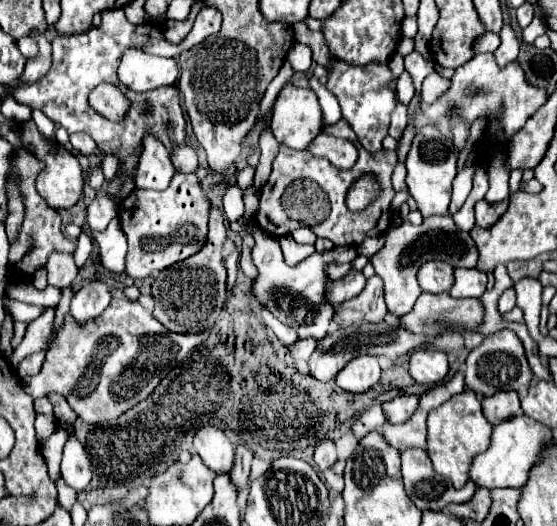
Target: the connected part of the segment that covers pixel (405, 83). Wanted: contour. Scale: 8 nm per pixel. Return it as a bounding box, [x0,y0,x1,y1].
[398,74,414,106]

